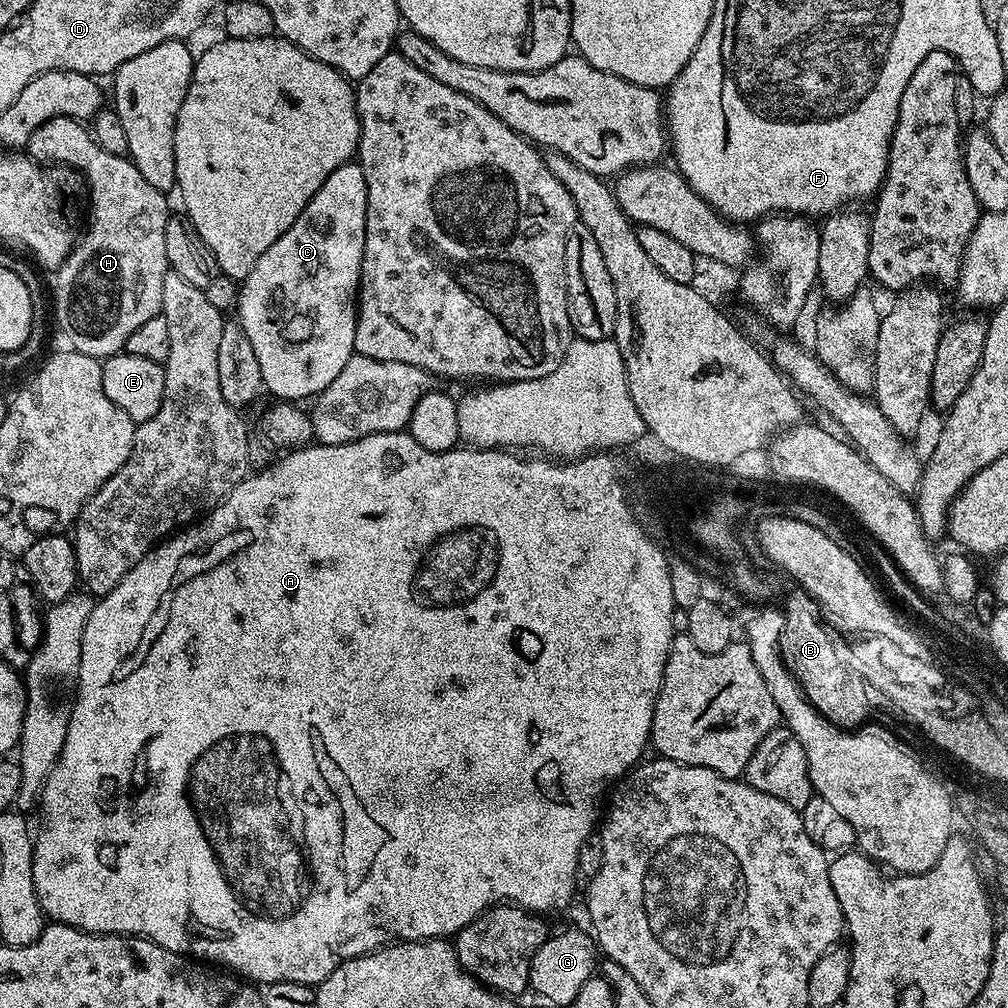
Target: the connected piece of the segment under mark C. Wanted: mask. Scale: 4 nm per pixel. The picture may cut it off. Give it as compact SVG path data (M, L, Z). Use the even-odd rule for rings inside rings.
M349 162L338 166L338 170L334 170L334 174L330 174L330 178L326 178L326 182L322 182L318 194L314 194L314 198L310 198L306 210L302 210L302 214L298 214L294 226L290 226L290 230L286 230L286 234L282 234L282 238L278 238L278 242L274 242L274 246L270 246L270 250L266 250L266 254L262 254L262 258L258 258L258 262L254 262L254 270L250 270L248 277L239 285L234 309L235 319L242 326L246 338L250 338L250 346L254 346L254 355L258 357L258 366L262 370L262 382L265 389L269 393L272 391L276 398L281 401L304 402L304 399L307 401L309 398L319 396L322 390L326 390L326 386L330 386L330 382L334 382L334 378L338 378L342 366L346 366L346 362L350 362L350 358L356 352L354 346L356 309L360 291L362 254L365 246L366 174L364 173L364 167L359 162Z

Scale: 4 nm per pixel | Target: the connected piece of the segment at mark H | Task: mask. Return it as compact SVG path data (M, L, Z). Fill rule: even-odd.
M59 116L58 118L50 118L34 130L26 145L27 155L31 156L37 162L45 162L48 164L69 164L72 168L80 168L80 172L84 175L84 180L88 183L88 200L92 205L88 208L88 225L84 228L84 233L79 233L78 239L72 245L72 252L65 258L64 264L55 273L56 276L56 320L60 323L60 328L64 331L64 336L69 340L71 347L75 351L94 356L97 358L107 358L115 356L117 352L124 351L124 343L126 338L130 338L130 334L134 334L134 330L138 330L138 326L142 326L149 320L160 315L160 307L162 306L162 282L166 282L166 274L170 271L168 267L168 259L166 258L166 222L170 215L168 209L169 197L157 190L154 186L150 186L150 182L146 182L146 178L142 178L142 174L138 174L138 166L134 166L127 156L119 156L118 154L110 154L110 150L102 150L99 140L92 135L91 131L81 121L74 118L66 118Z

